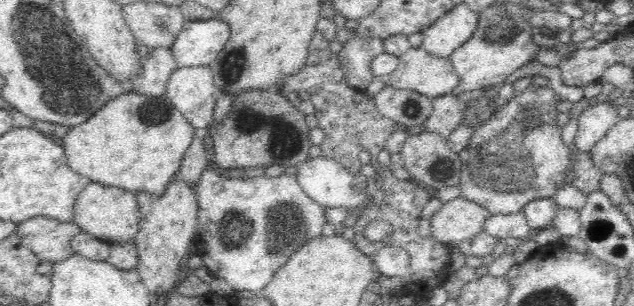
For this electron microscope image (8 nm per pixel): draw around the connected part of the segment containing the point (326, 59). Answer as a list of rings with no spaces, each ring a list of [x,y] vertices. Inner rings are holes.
[[[315,30],[305,65],[297,73],[285,77],[280,90],[289,96],[297,94],[308,96],[315,108],[314,115],[317,118],[318,127],[324,132],[324,138],[320,144],[321,155],[333,158],[349,173],[359,173],[362,166],[359,152],[367,148],[369,163],[377,167],[379,165],[377,155],[385,149],[389,135],[397,129],[397,122],[379,113],[365,90],[356,90],[347,85],[338,58],[331,52],[329,43],[320,30]]]

